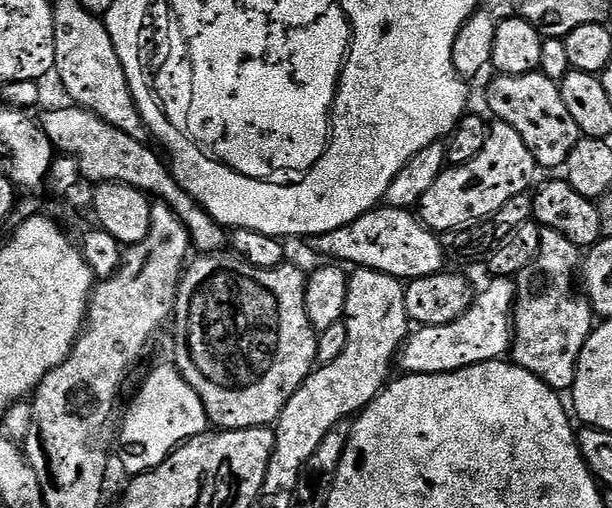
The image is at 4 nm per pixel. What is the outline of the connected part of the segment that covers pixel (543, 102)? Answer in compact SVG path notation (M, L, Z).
M540 70L532 71L526 75L497 75L489 83L489 107L493 110L493 119L511 125L519 137L523 137L523 145L531 149L538 168L557 167L564 168L571 149L577 140L582 138L582 133L575 125L571 113L567 113L567 105L563 105L561 88L558 80L549 79L541 74Z

